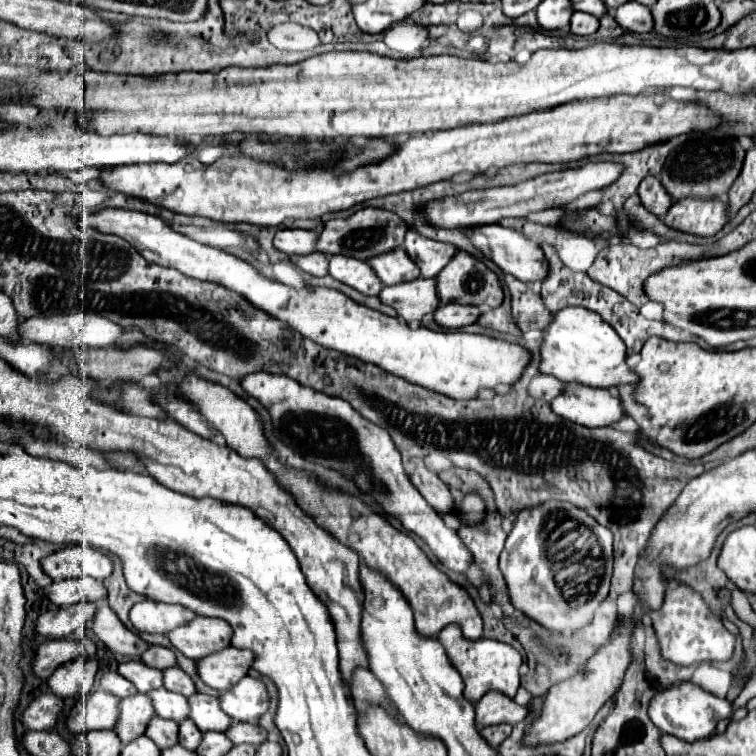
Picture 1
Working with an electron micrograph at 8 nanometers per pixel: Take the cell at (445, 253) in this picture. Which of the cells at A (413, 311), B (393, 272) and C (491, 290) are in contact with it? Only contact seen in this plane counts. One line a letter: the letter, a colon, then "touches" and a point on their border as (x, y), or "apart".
A: touches (427, 278)
B: touches (412, 260)
C: touches (446, 263)

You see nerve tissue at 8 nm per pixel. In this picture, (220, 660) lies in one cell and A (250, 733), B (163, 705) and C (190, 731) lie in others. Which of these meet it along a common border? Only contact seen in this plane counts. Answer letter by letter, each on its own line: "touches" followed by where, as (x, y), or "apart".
A: apart
B: apart
C: apart

